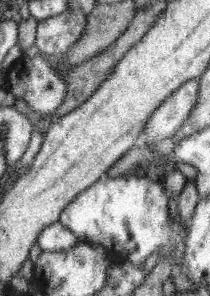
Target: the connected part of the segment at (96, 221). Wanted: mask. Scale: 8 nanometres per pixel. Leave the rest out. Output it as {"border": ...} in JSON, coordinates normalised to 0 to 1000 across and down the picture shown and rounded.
{"border":[[[657,581],[605,584],[552,601],[490,598],[381,655],[300,716],[281,743],[300,764],[338,774],[376,811],[471,831],[500,831],[519,851],[581,885],[624,885],[633,899],[686,892],[729,858],[757,872],[805,865],[805,878],[862,912],[871,865],[886,858],[890,770],[810,730],[800,659],[776,611],[743,591],[671,598]]]}

